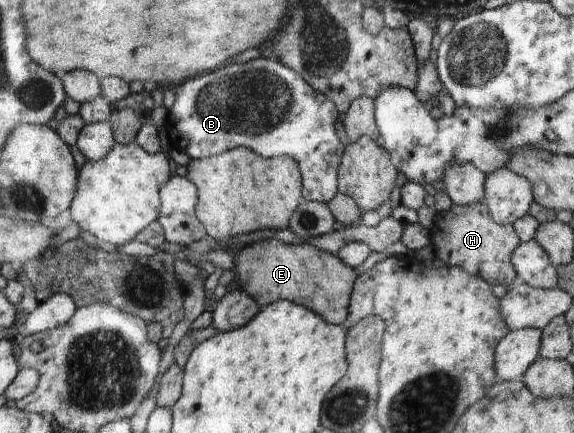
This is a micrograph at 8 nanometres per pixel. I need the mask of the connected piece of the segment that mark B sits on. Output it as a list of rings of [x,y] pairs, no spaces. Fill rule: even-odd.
[[[257,58],[245,64],[229,64],[221,70],[191,78],[191,82],[183,82],[164,126],[168,132],[170,150],[183,151],[191,159],[215,156],[235,146],[255,150],[255,154],[263,154],[263,158],[293,154],[298,166],[302,167],[303,198],[308,201],[329,202],[337,194],[337,168],[341,168],[339,162],[342,162],[341,154],[344,154],[343,146],[335,134],[335,120],[337,107],[327,95],[316,91],[306,79],[297,76],[291,68],[279,64],[277,60]]]

